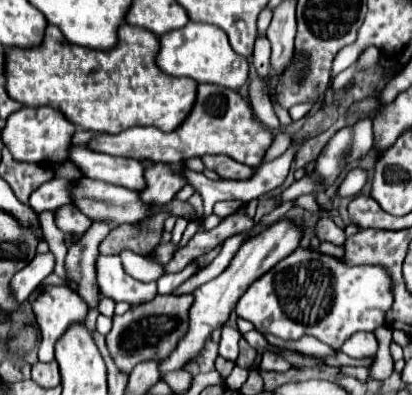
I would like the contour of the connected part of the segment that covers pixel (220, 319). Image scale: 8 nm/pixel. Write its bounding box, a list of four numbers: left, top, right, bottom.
[160,221,302,373]

